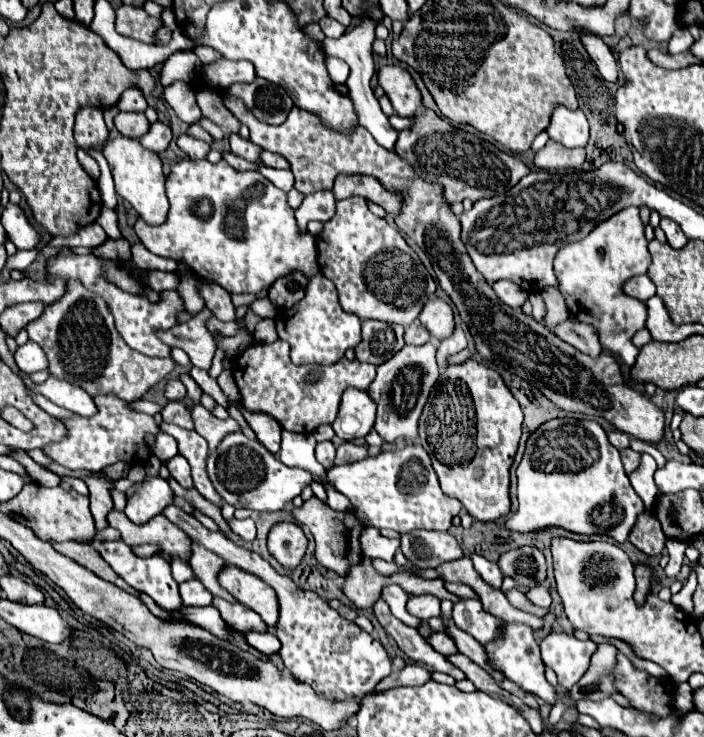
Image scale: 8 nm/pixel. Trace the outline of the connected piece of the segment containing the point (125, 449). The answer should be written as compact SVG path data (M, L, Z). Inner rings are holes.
M95 396L95 404L99 408L99 412L91 418L83 418L83 416L75 416L69 420L63 420L69 434L65 440L49 444L47 448L43 448L57 464L69 468L69 470L93 470L99 472L109 464L115 464L119 460L127 462L127 464L135 464L135 456L133 450L137 444L143 442L143 436L147 432L157 434L159 426L155 424L153 416L149 414L141 414L141 412L133 412L127 408L127 404L123 400L119 400L117 396Z

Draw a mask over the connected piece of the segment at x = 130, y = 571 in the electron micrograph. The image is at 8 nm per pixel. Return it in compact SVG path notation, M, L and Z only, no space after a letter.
M101 542L95 544L95 548L99 550L99 554L103 556L103 560L135 590L149 594L161 608L165 610L177 610L183 606L183 602L179 600L179 586L177 582L171 578L171 568L169 562L165 558L137 558L131 548L125 542Z

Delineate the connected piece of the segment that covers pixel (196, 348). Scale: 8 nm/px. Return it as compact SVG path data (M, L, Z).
M204 307L203 312L199 312L197 316L193 316L191 320L177 324L169 330L163 332L155 332L159 334L167 346L177 346L181 350L187 352L187 356L191 358L193 366L201 368L201 370L209 370L213 354L217 350L217 344L211 336L211 332L207 332L207 320L211 316L211 311Z

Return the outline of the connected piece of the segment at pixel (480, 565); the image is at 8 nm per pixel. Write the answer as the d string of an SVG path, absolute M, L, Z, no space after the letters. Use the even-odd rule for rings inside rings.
M471 554L471 562L487 584L491 584L493 588L501 588L501 570L497 564L489 562L487 558L483 558L479 554Z

